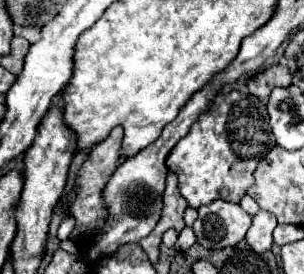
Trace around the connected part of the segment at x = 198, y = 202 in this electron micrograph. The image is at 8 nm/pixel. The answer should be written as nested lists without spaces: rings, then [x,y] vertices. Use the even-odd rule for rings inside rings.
[[[232,88],[214,96],[210,110],[204,112],[190,132],[172,148],[166,166],[178,176],[178,188],[192,208],[210,204],[216,198],[240,202],[254,184],[252,172],[260,164],[260,156],[266,156],[272,146],[276,146],[276,140],[270,132],[264,102],[246,90]]]

